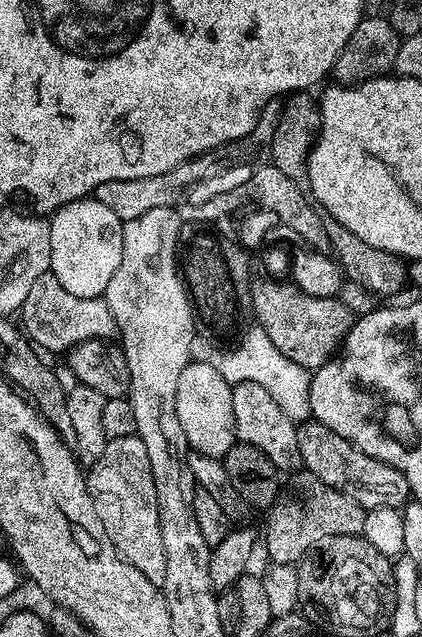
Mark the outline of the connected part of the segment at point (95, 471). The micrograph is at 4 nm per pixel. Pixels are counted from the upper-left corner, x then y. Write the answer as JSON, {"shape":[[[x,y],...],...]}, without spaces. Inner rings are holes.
{"shape":[[[135,434],[109,439],[98,461],[94,461],[87,468],[86,478],[88,492],[94,501],[94,510],[98,512],[102,526],[106,529],[106,537],[110,537],[114,549],[127,563],[134,565],[134,569],[138,569],[138,573],[142,573],[146,581],[150,581],[155,587],[163,588],[166,581],[166,545],[162,543],[158,493],[154,489],[154,473],[150,473],[150,457],[146,457],[146,445],[142,445],[142,441]]]}

